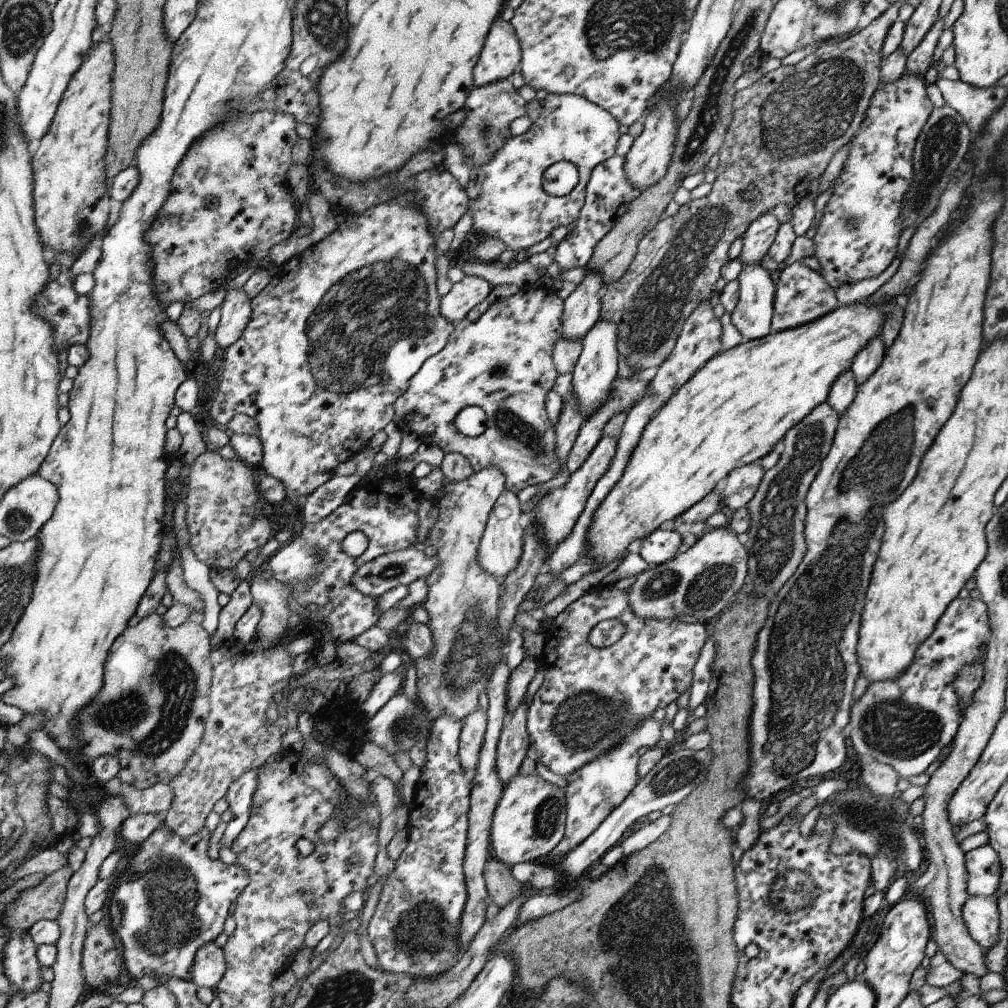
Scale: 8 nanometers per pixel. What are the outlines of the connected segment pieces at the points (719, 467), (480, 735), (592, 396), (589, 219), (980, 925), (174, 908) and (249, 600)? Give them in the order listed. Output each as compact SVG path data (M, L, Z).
M865 300L853 306L840 305L816 321L746 341L713 356L646 424L622 476L592 517L587 532L588 558L596 565L600 563L600 569L615 559L624 559L662 522L676 520L712 492L720 479L735 468L764 458L789 428L827 400L834 380L851 368L860 348L878 334L885 304L872 305Z
M475 711L463 720L462 734L459 736L459 759L464 772L475 772L481 746L487 729L487 714Z
M598 319L581 338L583 349L573 370L573 391L579 400L579 411L585 418L609 397L618 372L619 352L617 349L618 327L614 321Z
M619 155L608 157L603 163L597 164L591 172L586 185L585 201L580 214L574 221L572 230L556 245L554 260L564 271L586 267L593 255L595 246L604 238L619 218L627 211L631 200L636 198L636 190L625 178L623 164L625 158Z
M971 896L962 907L962 916L970 936L985 950L999 939L997 896Z
M166 824L160 825L149 834L141 846L131 855L126 869L119 875L117 888L110 898L110 927L122 942L124 972L136 980L151 971L168 971L170 977L186 981L192 976L196 950L220 936L224 920L228 916L230 904L239 898L247 888L249 872L240 864L228 865L222 859L212 859L208 855L208 841L211 830L204 826L189 836L181 837L172 832Z
M244 579L233 590L228 604L221 608L218 627L211 638L213 649L221 647L233 638L235 627L252 603L254 603L254 597L251 593L251 586Z

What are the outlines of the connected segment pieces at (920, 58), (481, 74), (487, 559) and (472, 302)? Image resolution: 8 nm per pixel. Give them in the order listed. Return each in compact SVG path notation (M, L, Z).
M939 20L934 23L934 26L928 30L921 42L907 56L906 70L912 71L917 75L925 76L928 69L932 66L932 56L934 48L942 34L944 20Z
M502 18L496 20L496 28L492 28L492 36L488 36L488 48L475 68L475 83L477 87L509 79L516 68L519 68L523 58L522 46L518 46L518 34L515 27Z
M504 490L499 496L498 502L491 511L487 520L486 532L484 532L479 544L480 564L494 576L506 576L513 568L519 566L520 554L522 554L522 534L518 520L522 520L521 502L512 491Z
M466 275L444 295L441 311L448 320L457 323L464 319L476 304L486 300L490 292L492 286L484 277Z

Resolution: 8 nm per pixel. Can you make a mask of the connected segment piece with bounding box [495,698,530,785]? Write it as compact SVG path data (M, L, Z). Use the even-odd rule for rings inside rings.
M525 700L523 704L520 705L509 718L509 721L504 725L501 730L499 741L497 744L497 757L496 757L496 770L500 779L505 785L513 776L518 775L518 770L520 770L520 765L522 760L526 758L527 753L529 753L529 736L527 731L527 710L525 705Z

